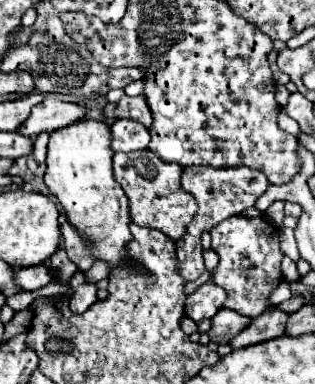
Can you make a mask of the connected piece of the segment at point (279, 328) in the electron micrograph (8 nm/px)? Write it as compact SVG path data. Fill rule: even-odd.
M278 307L270 309L268 313L252 319L252 323L242 333L238 333L228 345L232 349L242 349L242 347L250 347L250 345L256 345L268 339L282 337L286 331L286 319L288 315L280 311Z

